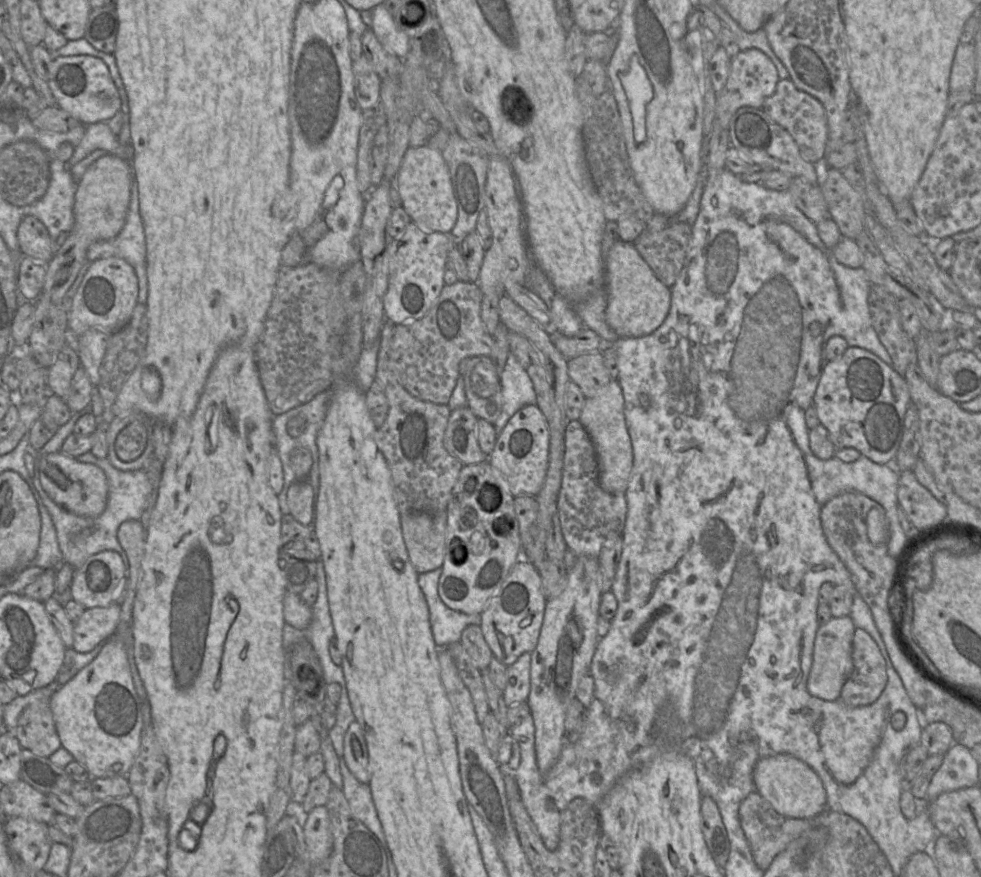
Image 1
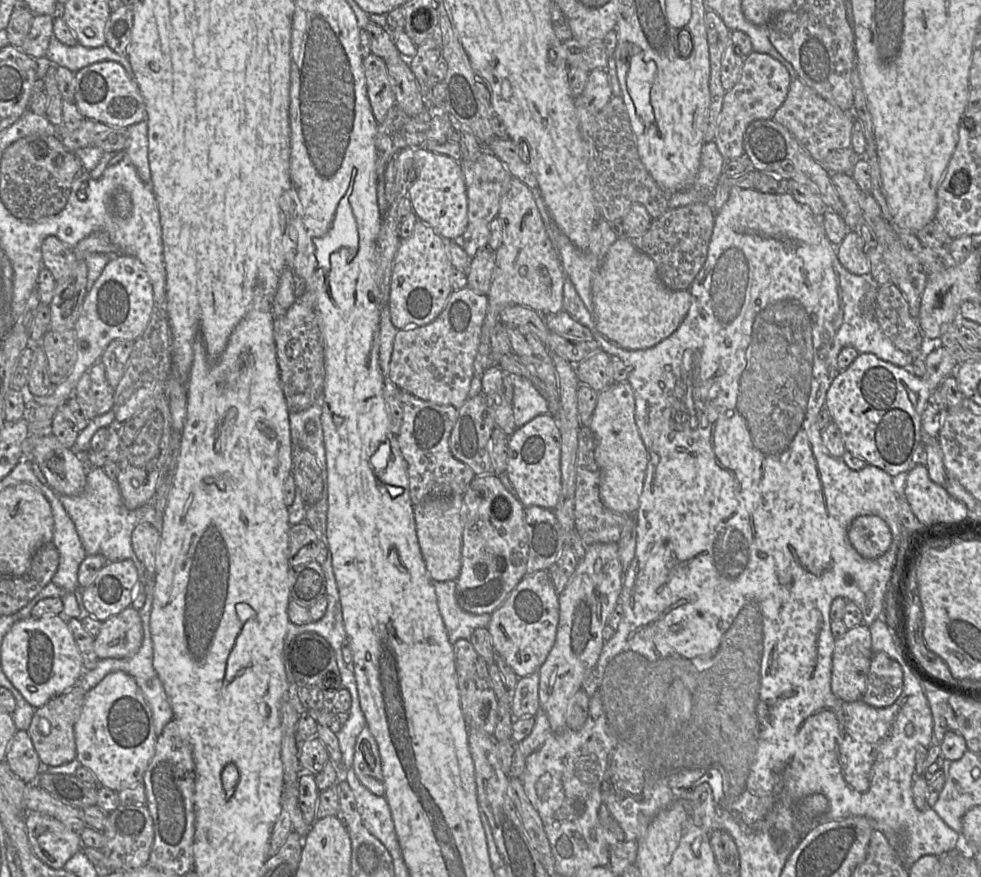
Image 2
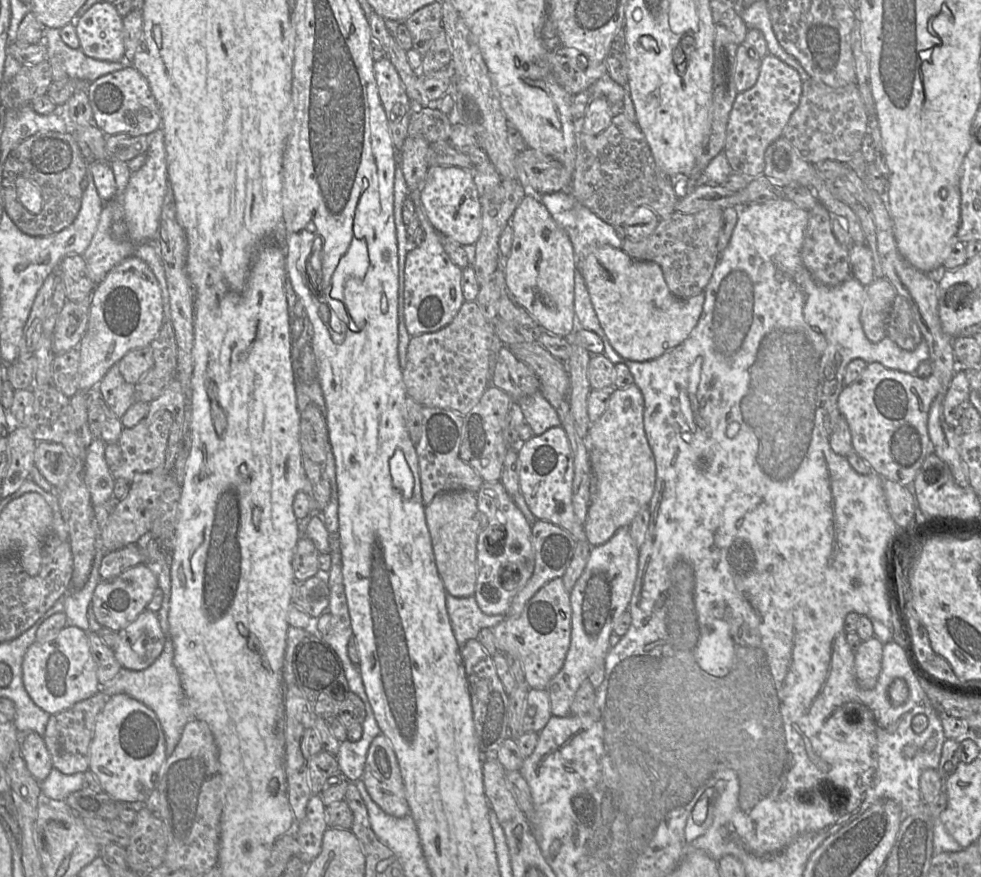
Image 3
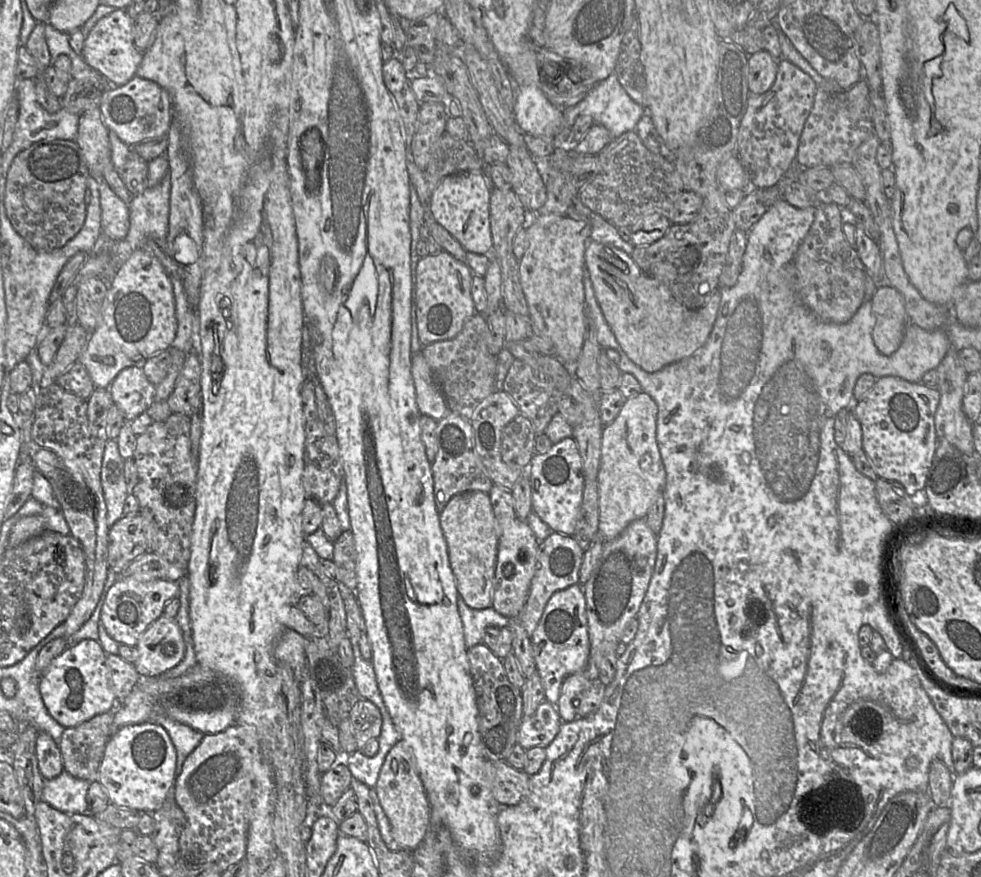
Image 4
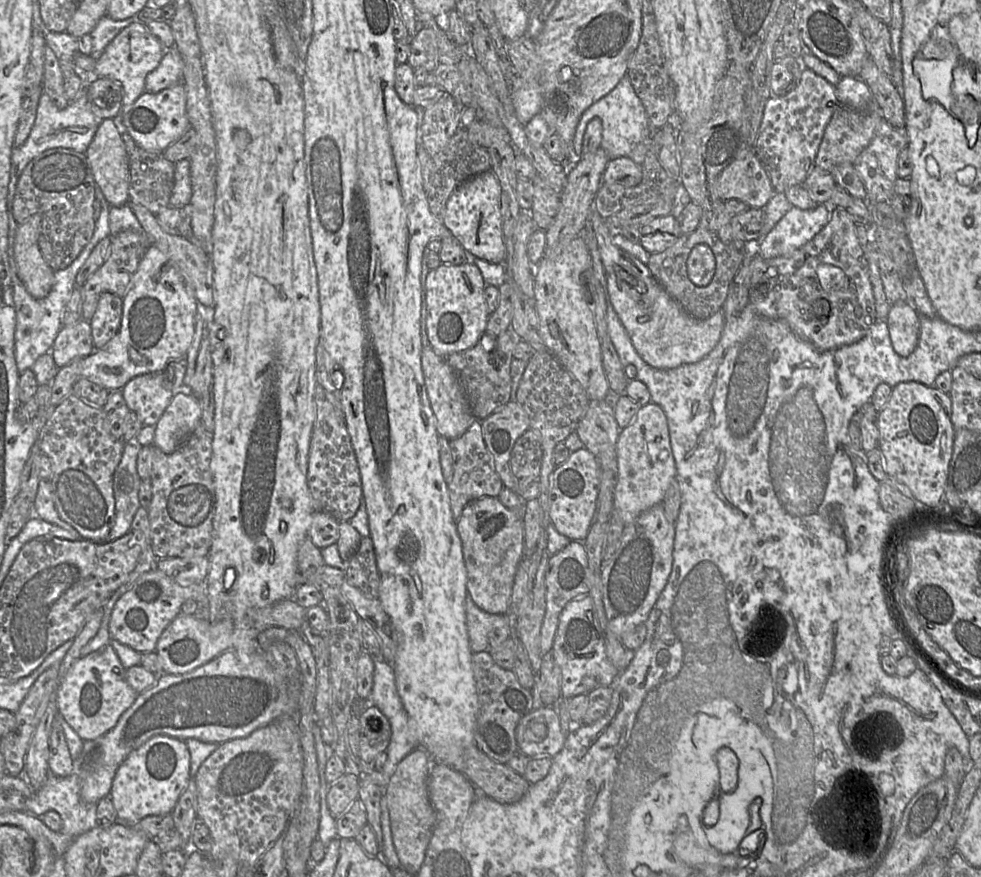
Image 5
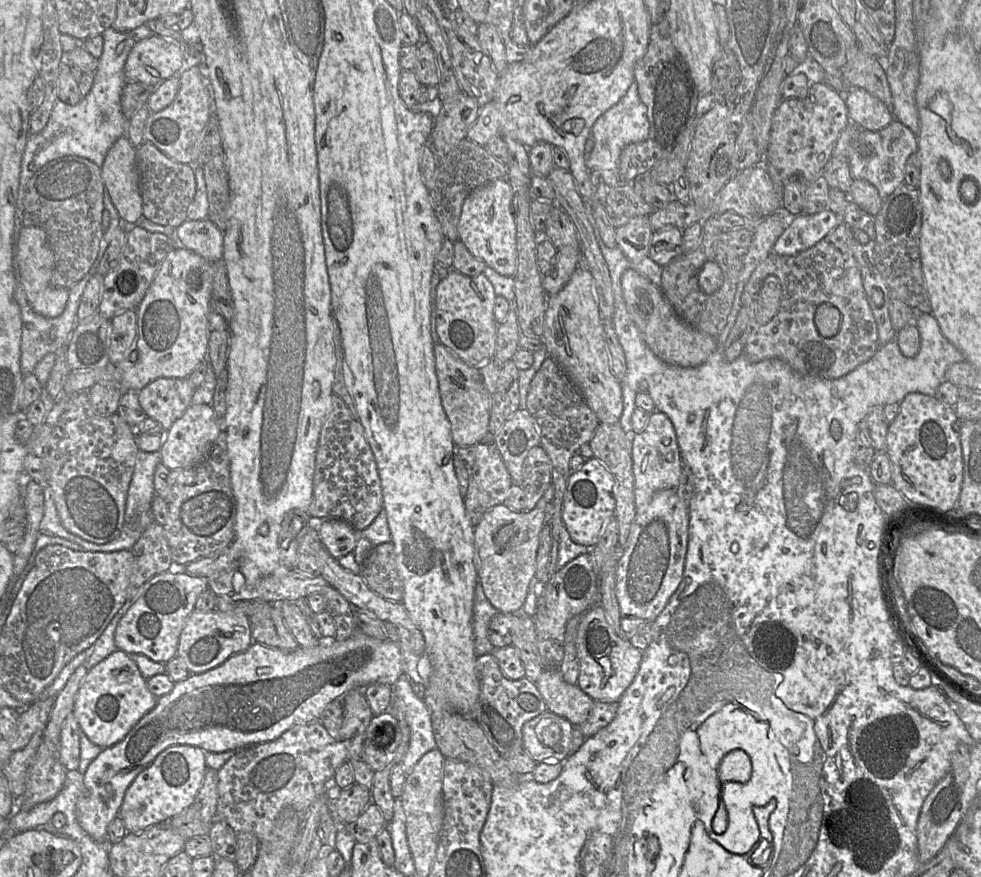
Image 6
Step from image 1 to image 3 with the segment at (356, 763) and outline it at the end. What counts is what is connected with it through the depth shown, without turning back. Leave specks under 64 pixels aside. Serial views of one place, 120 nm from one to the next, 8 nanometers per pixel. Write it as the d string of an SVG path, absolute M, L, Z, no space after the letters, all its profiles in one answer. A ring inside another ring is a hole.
M377 735L372 740L361 780L373 801L385 813L398 818L410 816L399 764L385 735Z

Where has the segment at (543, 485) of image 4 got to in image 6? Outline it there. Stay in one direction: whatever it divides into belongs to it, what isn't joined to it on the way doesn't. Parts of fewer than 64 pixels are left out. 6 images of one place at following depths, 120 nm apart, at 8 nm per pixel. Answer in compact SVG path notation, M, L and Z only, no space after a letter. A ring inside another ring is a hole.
M595 457L587 459L580 470L569 475L562 505L562 521L573 542L589 548L599 543L604 530L615 519L614 485L613 475Z

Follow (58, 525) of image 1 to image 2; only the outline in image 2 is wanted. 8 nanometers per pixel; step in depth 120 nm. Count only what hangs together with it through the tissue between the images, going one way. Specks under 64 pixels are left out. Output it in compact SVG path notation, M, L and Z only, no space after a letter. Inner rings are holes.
M91 466L86 468L87 482L84 490L77 496L57 494L67 514L73 521L82 545L88 556L102 555L109 562L130 559L137 568L139 584L145 594L145 603L139 610L143 629L150 629L149 611L152 609L155 573L148 574L143 563L137 558L131 542L131 535L135 527L144 522L150 521L159 531L161 518L154 517L153 501L143 506L130 510L122 500L118 482L112 480L102 467Z

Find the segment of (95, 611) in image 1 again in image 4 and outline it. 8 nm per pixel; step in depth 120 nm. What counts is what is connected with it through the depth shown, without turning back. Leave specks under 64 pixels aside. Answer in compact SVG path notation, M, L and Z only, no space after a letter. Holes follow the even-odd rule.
M165 615L154 621L136 645L138 656L133 665L140 676L161 676L184 658L186 645L175 618Z

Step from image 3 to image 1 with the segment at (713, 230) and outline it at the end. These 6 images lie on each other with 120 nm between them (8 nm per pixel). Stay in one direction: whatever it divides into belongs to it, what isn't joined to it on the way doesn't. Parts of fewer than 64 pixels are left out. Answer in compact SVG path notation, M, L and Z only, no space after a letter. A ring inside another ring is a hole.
M672 222L660 231L645 228L633 242L656 277L671 288L685 262L692 224Z

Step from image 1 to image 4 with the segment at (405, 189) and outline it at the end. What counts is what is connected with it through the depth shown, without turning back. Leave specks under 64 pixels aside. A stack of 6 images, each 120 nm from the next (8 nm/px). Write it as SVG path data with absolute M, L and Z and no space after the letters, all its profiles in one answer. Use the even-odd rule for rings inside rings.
M471 171L445 177L432 192L429 208L442 226L466 252L489 256L493 251L490 227L491 183L483 171Z

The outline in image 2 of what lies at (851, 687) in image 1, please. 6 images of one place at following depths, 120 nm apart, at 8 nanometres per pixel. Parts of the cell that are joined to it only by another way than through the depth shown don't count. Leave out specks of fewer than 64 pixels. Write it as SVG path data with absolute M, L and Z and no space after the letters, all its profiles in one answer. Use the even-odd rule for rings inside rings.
M874 653L867 676L867 688L861 700L876 708L889 707L901 696L903 682L904 676L901 666L885 653Z

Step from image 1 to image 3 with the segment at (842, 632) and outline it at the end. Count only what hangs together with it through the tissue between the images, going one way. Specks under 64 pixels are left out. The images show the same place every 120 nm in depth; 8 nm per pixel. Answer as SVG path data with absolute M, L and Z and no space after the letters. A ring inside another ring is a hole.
M875 637L863 641L854 650L855 677L863 690L874 688L881 672L883 644Z

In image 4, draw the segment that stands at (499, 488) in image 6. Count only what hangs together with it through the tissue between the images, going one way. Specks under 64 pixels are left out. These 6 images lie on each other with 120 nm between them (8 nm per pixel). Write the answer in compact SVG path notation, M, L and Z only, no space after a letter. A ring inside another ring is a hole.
M450 413L438 420L435 428L435 439L437 452L434 462L431 463L431 469L434 480L435 504L439 513L455 495L476 491L490 492L494 483L476 452L473 429L468 419L456 413Z

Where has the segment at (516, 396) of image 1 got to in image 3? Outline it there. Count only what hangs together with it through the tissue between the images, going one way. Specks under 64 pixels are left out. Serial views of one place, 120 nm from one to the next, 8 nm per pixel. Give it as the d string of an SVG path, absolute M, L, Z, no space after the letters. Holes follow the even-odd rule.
M537 392L517 400L525 423L535 435L540 435L552 427L560 427L560 419L550 403Z

